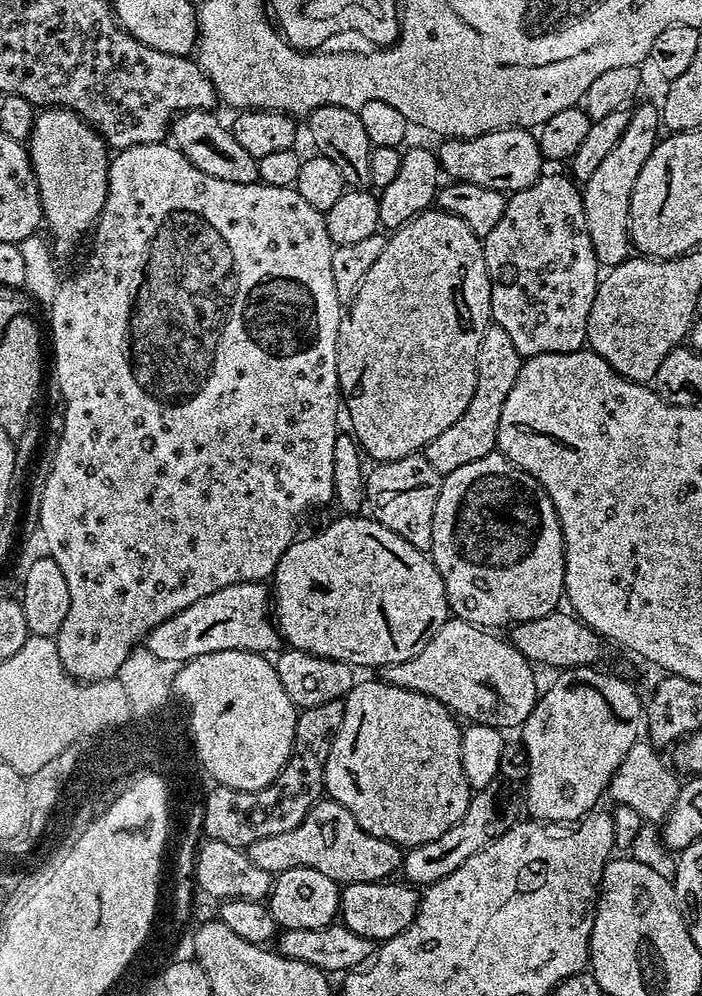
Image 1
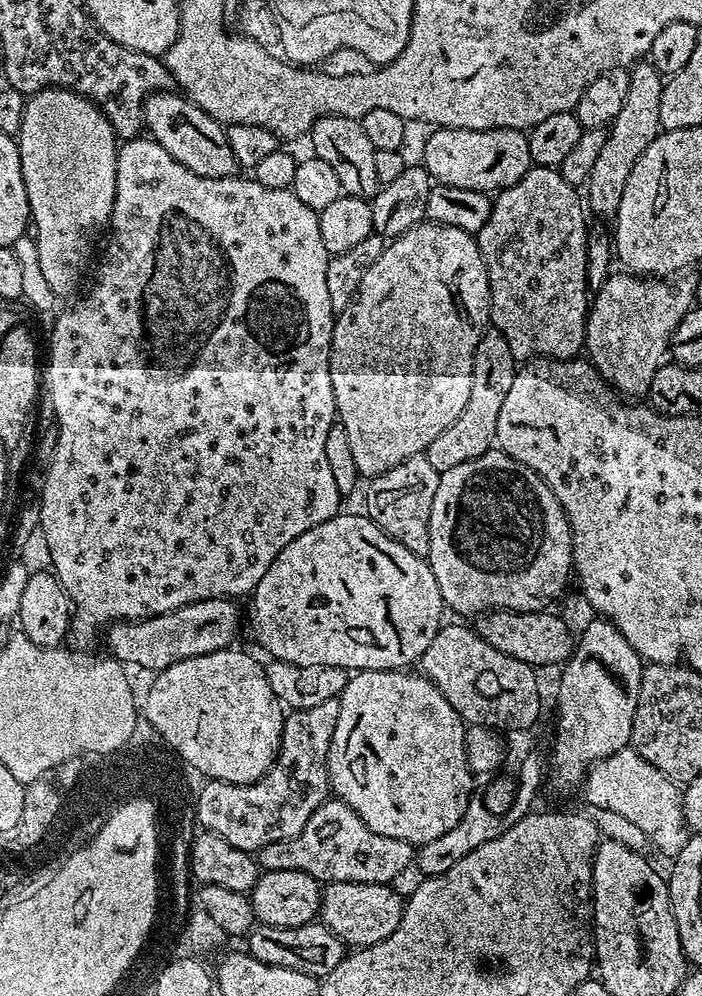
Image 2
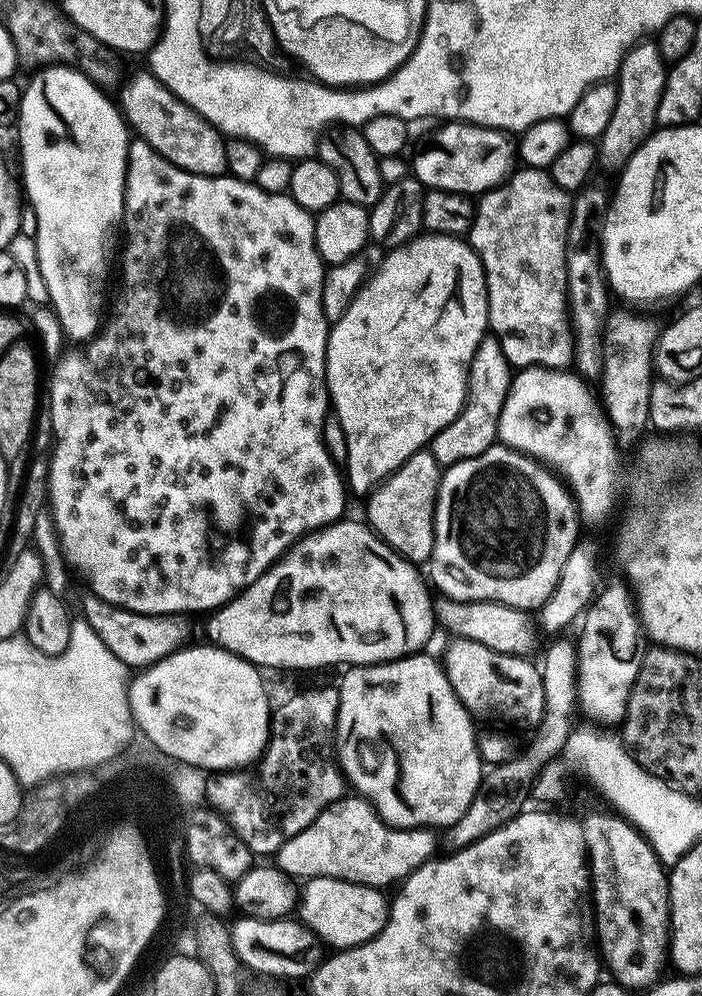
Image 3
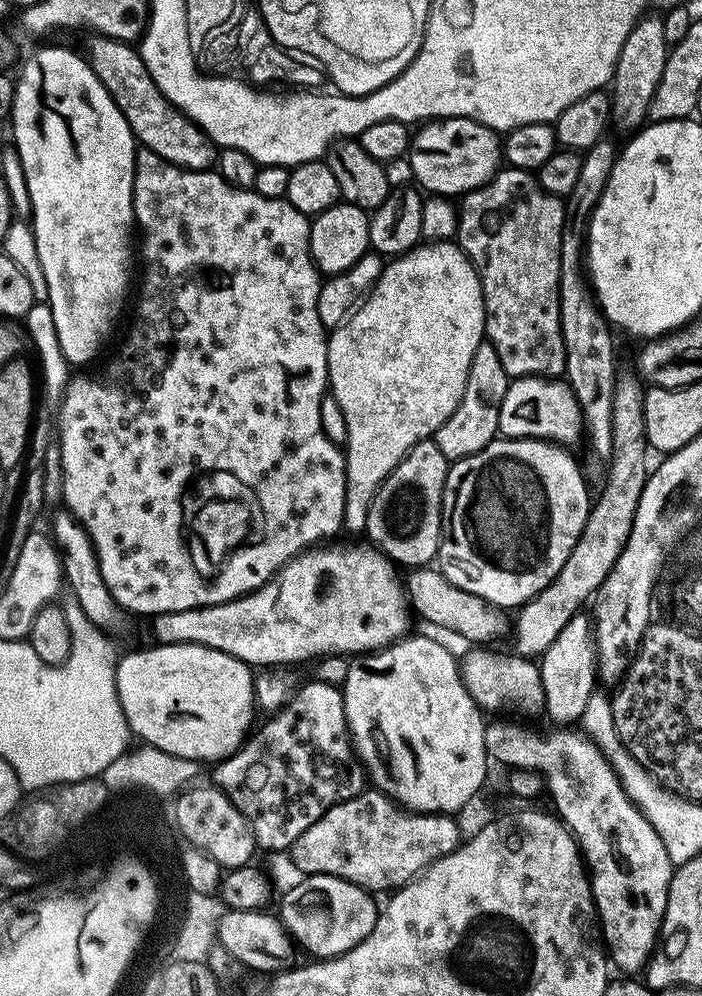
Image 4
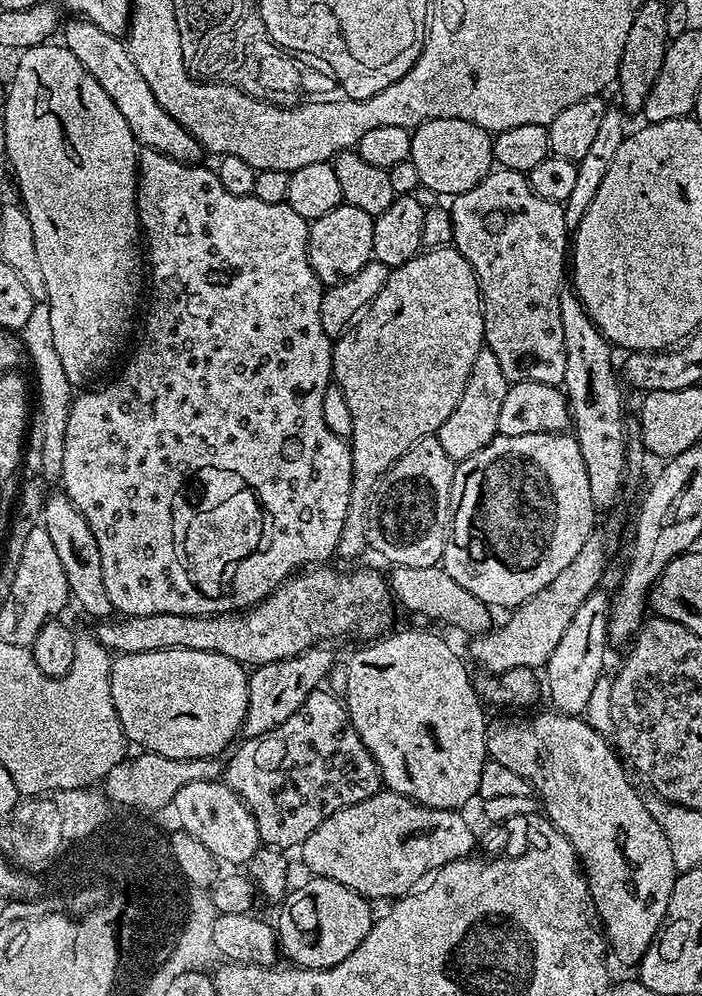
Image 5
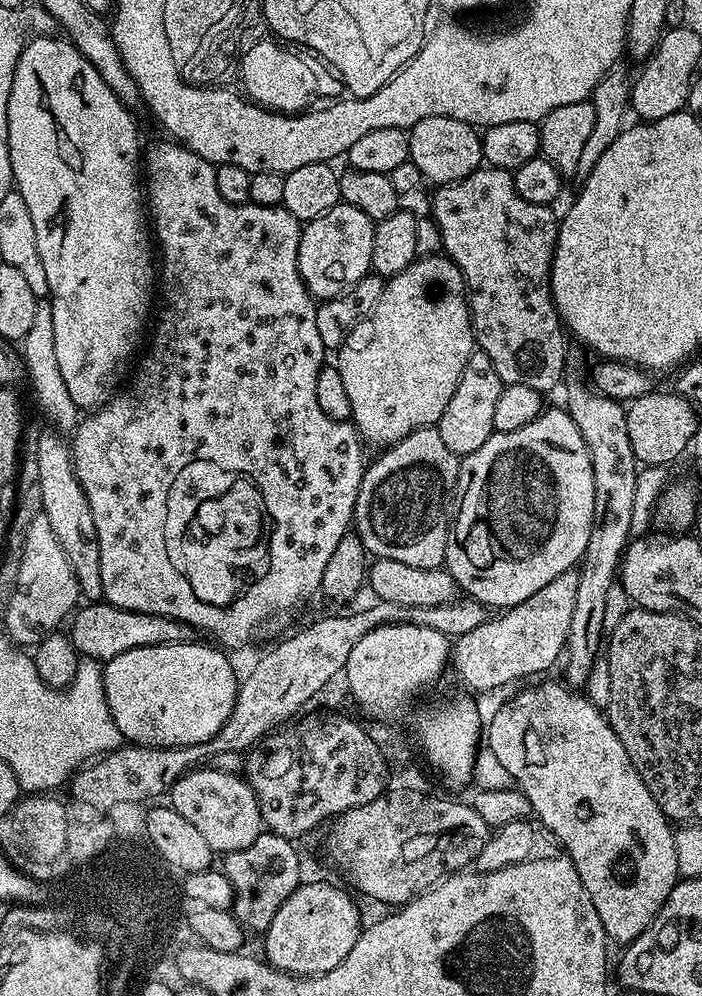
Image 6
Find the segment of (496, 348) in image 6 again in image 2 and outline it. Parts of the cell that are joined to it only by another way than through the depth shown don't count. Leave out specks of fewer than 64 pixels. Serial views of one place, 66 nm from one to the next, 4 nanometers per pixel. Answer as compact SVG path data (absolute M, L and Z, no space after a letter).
M534 166L514 186L502 188L492 200L486 226L475 233L476 244L488 271L490 286L490 320L508 344L507 355L519 362L537 358L570 360L585 351L584 331L590 307L588 282L588 233L584 217L586 204L577 185L566 182L556 168Z

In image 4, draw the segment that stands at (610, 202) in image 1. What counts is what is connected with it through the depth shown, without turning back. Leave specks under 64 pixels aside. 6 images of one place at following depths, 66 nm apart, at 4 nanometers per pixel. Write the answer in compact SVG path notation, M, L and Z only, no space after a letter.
M662 19L641 20L626 38L622 46L622 54L618 54L616 69L610 81L610 99L612 102L611 123L620 128L636 130L649 119L648 111L652 105L654 94L658 90L658 82L662 78L662 70L668 61L670 45L662 34Z

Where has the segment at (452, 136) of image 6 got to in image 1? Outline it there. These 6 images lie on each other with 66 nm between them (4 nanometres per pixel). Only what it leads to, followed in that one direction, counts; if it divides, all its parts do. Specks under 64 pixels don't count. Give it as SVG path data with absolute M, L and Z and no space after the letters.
M499 128L483 136L469 136L459 142L444 142L438 148L438 159L445 177L456 182L477 184L505 194L520 192L542 174L546 161L540 152L535 131L527 128Z

